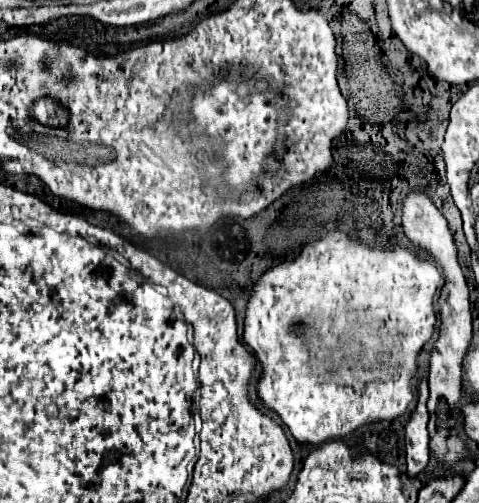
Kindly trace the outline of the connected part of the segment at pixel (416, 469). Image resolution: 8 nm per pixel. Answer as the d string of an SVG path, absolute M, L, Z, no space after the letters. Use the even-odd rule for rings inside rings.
M419 382L419 398L411 418L405 424L405 446L407 446L407 474L417 476L429 462L429 412L427 412L427 384Z

